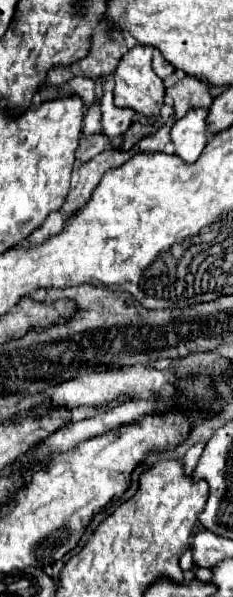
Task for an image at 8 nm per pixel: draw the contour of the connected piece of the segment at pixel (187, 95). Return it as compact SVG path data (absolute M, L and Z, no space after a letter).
M185 76L171 88L171 96L175 102L175 118L183 118L191 108L209 108L213 98L207 90L207 84Z

